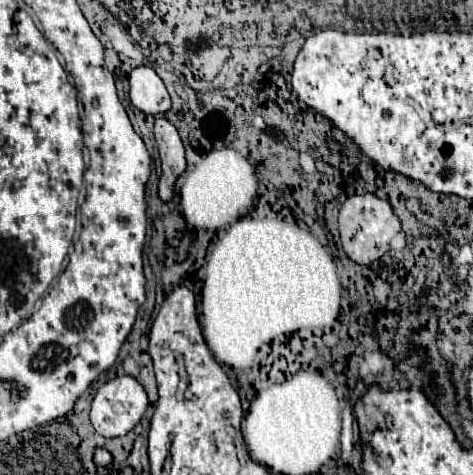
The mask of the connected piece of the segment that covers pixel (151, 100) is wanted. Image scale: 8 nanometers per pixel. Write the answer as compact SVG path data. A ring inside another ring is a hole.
M136 67L130 73L130 99L136 109L154 117L164 115L172 105L162 79L150 67Z

